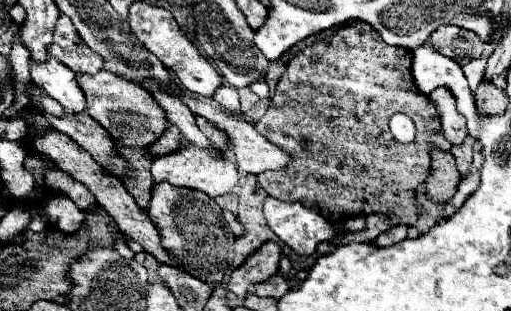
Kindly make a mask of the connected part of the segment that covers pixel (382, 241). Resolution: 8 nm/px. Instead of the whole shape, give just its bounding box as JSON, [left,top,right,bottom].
[373,226,407,248]

